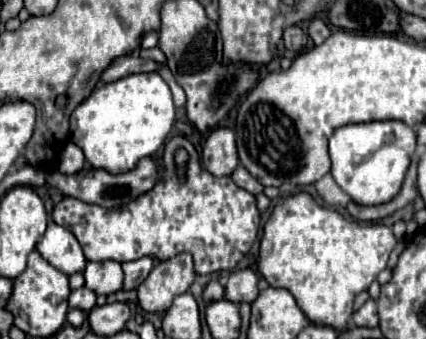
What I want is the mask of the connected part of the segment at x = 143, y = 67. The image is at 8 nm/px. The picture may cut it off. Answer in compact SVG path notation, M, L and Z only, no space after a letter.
M121 56L115 58L113 64L103 72L101 80L103 82L115 82L119 78L125 78L129 74L137 74L137 72L157 72L161 64L157 64L155 60L143 60L143 58L135 58L135 56Z

